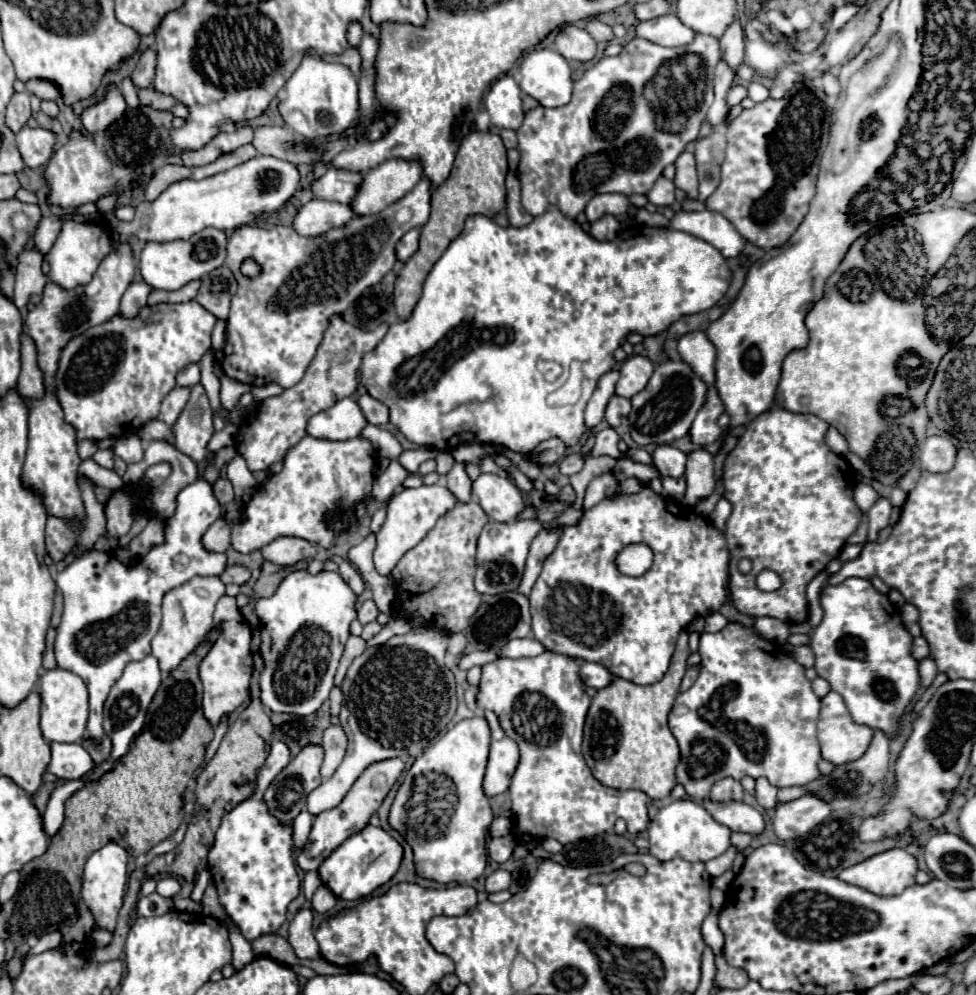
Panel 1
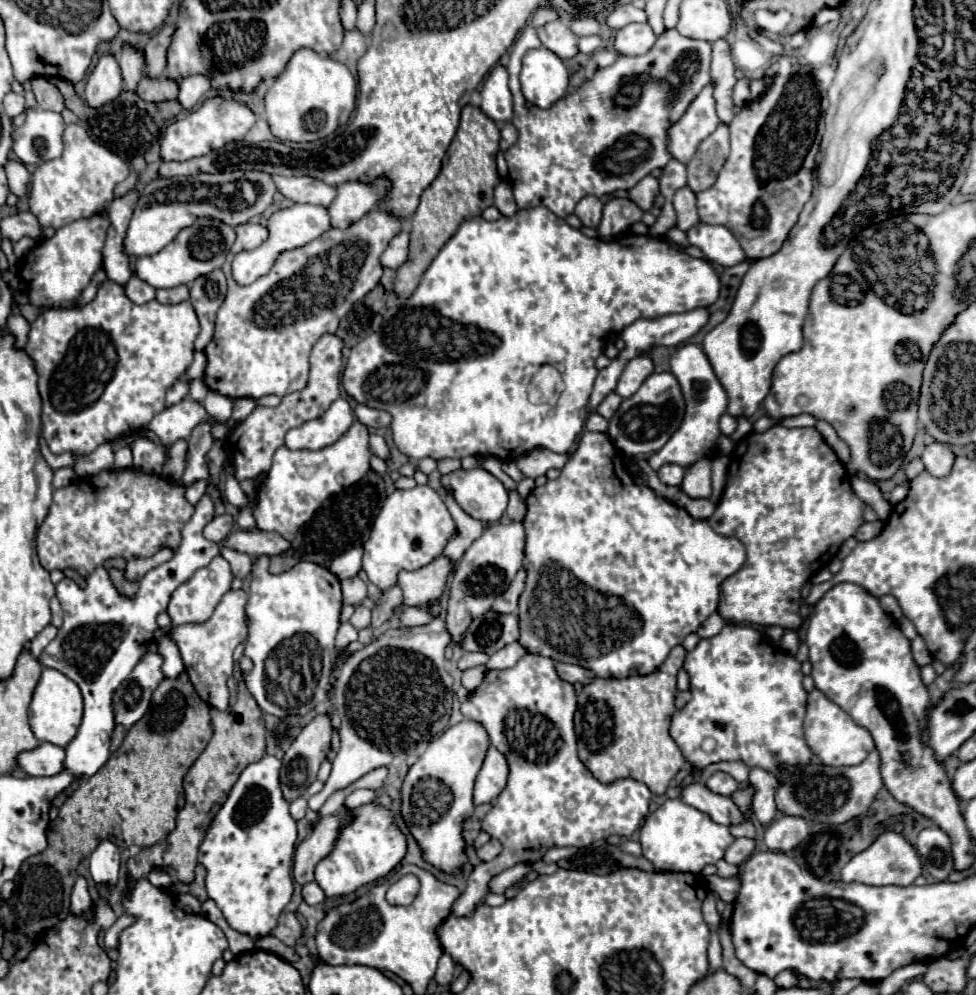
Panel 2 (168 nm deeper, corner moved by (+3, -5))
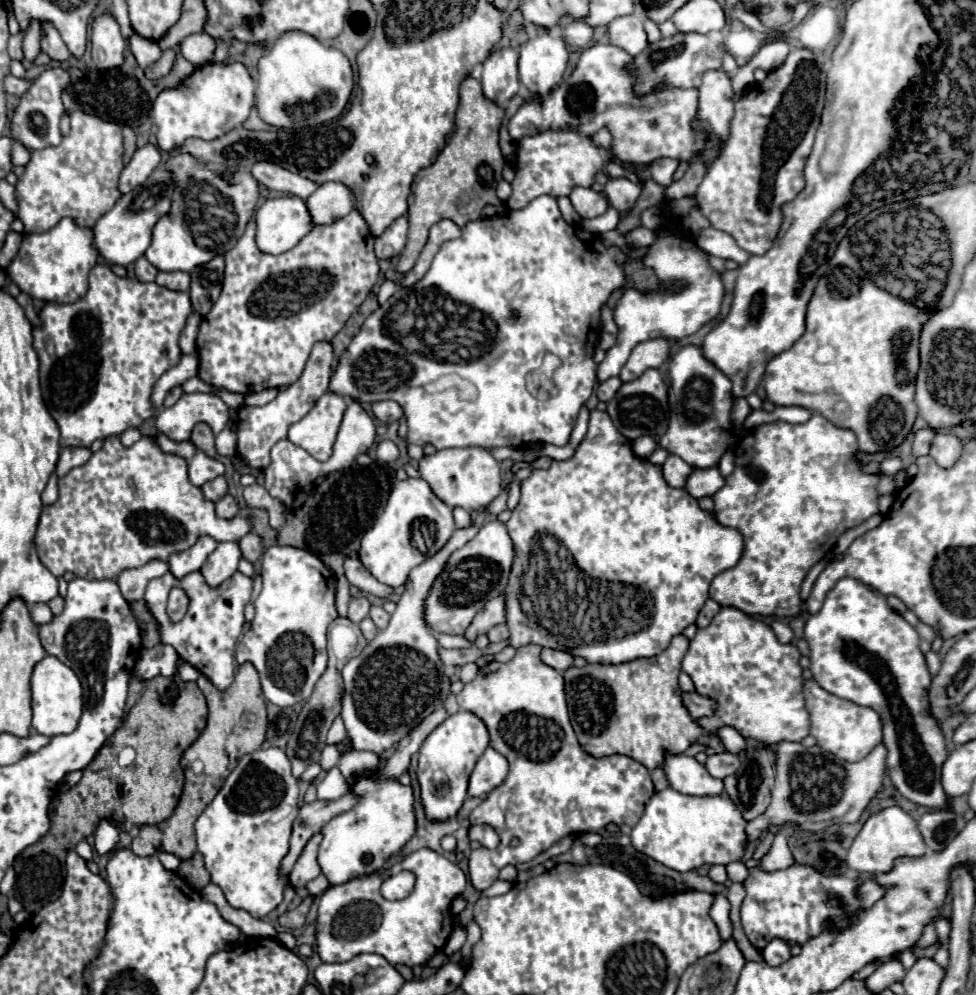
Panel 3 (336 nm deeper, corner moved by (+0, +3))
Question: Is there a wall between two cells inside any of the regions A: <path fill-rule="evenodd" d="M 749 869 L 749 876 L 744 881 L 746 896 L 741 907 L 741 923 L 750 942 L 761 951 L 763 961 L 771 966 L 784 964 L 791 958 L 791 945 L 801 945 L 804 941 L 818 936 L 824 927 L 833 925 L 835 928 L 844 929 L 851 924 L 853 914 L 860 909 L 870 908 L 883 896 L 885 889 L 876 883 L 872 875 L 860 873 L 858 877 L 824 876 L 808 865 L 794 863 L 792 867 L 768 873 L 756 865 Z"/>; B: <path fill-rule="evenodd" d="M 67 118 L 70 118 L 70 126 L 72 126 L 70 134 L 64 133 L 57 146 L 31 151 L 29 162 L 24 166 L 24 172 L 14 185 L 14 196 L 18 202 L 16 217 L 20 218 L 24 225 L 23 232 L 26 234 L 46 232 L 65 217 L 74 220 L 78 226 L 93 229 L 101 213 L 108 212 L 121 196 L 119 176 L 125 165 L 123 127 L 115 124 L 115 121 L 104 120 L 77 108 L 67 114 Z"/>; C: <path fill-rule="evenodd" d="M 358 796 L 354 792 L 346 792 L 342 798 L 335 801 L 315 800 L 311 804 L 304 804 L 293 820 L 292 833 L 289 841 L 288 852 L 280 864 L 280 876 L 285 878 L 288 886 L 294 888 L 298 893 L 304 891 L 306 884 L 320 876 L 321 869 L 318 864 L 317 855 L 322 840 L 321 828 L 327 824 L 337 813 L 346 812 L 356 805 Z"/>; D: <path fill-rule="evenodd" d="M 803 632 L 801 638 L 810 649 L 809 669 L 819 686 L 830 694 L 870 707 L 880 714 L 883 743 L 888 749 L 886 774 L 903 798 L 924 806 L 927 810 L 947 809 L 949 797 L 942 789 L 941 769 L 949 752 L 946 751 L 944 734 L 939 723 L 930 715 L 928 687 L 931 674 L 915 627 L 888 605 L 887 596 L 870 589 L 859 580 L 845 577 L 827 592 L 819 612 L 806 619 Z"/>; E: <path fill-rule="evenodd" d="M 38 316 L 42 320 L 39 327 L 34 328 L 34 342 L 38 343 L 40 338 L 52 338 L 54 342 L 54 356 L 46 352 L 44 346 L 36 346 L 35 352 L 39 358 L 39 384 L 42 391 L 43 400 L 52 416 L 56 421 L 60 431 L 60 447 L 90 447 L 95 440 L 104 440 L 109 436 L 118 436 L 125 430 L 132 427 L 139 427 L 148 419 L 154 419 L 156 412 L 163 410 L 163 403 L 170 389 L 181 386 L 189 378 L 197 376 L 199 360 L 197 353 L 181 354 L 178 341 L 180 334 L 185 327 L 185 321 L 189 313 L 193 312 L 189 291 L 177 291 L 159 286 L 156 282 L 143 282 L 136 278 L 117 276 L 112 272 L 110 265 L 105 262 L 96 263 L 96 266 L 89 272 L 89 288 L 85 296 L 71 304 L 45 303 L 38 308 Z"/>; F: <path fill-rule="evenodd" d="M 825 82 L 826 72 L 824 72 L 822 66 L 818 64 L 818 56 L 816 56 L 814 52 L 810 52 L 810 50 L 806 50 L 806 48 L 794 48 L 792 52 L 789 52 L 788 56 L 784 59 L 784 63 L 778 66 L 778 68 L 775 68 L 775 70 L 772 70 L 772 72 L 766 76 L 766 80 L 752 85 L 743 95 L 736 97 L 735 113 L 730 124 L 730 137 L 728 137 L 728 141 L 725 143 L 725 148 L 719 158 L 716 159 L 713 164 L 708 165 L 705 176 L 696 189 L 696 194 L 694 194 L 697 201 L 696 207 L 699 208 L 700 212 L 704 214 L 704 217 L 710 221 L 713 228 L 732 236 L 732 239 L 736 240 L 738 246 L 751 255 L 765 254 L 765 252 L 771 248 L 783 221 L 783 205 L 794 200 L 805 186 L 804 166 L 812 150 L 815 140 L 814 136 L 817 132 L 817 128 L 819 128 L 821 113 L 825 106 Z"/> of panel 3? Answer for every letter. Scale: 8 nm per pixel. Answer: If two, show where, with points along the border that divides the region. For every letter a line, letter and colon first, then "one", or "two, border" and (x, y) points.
A: two, border (791, 944), (781, 936), (773, 936), (761, 950)
B: one
C: two, border (320, 833), (316, 833), (303, 846), (286, 879)
D: one
E: two, border (181, 354), (179, 360), (153, 384), (149, 401), (156, 411)
F: one

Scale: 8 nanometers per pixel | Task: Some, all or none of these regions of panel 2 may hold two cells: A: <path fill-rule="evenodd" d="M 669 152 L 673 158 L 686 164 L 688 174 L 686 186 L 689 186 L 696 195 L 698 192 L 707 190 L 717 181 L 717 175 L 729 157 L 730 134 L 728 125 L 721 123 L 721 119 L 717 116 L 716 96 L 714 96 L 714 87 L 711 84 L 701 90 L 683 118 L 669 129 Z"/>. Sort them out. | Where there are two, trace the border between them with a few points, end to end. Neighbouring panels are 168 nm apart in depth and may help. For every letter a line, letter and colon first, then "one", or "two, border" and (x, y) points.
A: two, border (721, 123), (698, 145), (686, 165)

